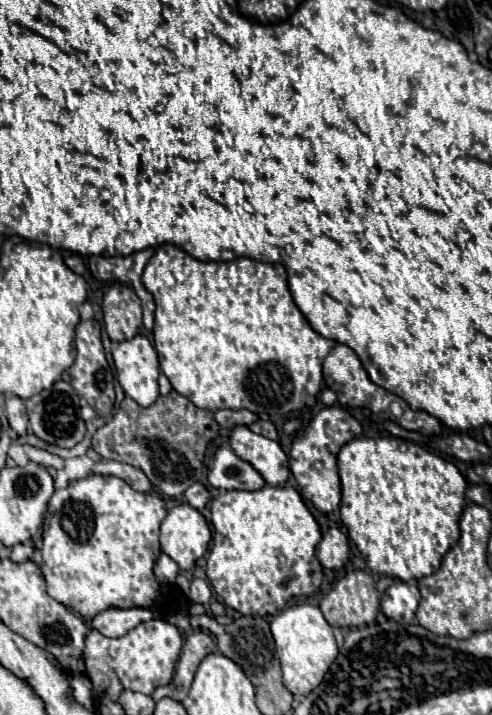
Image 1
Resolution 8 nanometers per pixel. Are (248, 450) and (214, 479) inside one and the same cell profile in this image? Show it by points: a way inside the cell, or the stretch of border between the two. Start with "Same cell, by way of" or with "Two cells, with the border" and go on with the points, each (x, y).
Two cells, with the border (227, 443), (239, 458), (249, 462), (255, 470), (261, 473), (267, 484)

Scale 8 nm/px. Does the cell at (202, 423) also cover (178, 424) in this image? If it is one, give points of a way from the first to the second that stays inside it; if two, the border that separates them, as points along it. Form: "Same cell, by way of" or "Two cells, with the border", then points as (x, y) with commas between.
Same cell, by way of (190, 428)

